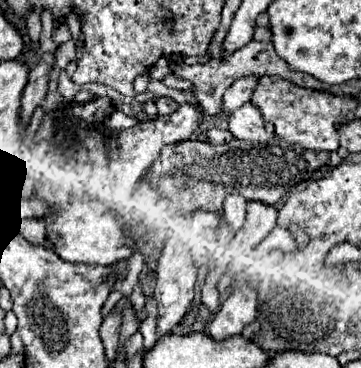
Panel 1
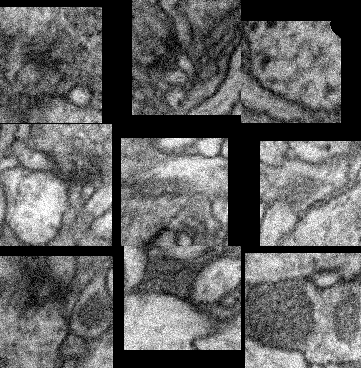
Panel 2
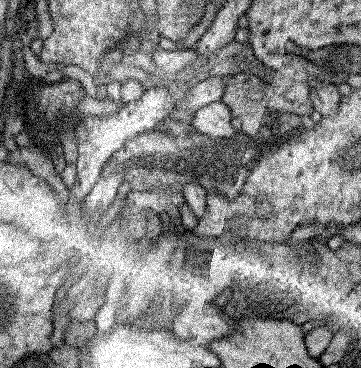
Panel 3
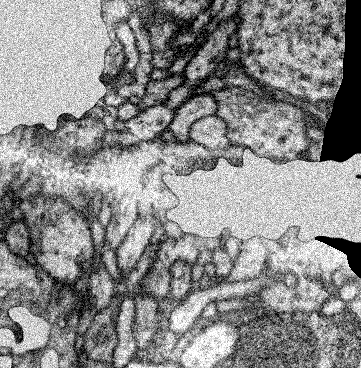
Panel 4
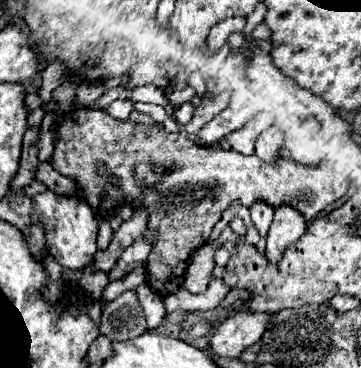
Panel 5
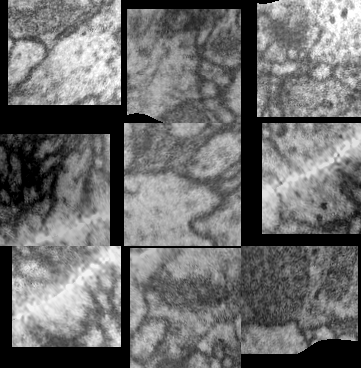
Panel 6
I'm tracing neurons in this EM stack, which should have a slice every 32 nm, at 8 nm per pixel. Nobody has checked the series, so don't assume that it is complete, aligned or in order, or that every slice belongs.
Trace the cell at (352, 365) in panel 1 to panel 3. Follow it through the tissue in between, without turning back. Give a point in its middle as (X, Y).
(318, 340)

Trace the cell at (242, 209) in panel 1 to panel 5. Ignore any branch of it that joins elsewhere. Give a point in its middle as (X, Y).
(262, 215)

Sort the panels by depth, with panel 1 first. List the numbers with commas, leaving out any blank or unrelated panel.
1, 3, 4, 6, 2, 5

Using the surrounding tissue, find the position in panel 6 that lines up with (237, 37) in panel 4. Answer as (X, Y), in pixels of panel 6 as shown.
(103, 141)

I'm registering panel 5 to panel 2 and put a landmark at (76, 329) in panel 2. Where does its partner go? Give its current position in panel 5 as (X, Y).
(106, 332)

